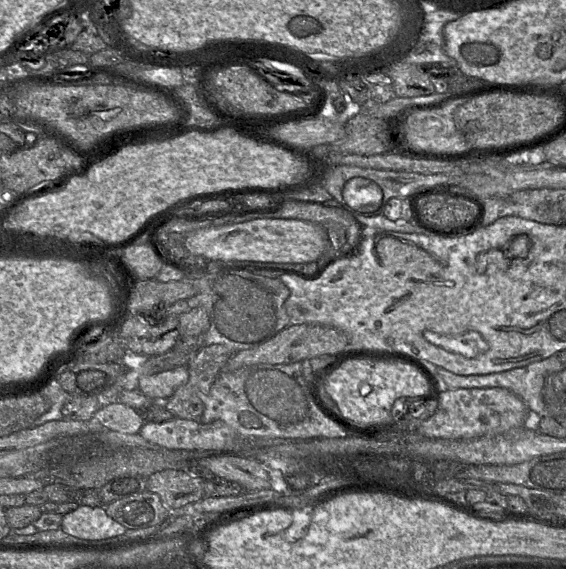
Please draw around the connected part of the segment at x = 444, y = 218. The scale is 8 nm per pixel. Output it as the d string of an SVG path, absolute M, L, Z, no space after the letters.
M432 194L418 201L418 213L433 227L455 229L471 224L476 218L477 207L464 198Z

